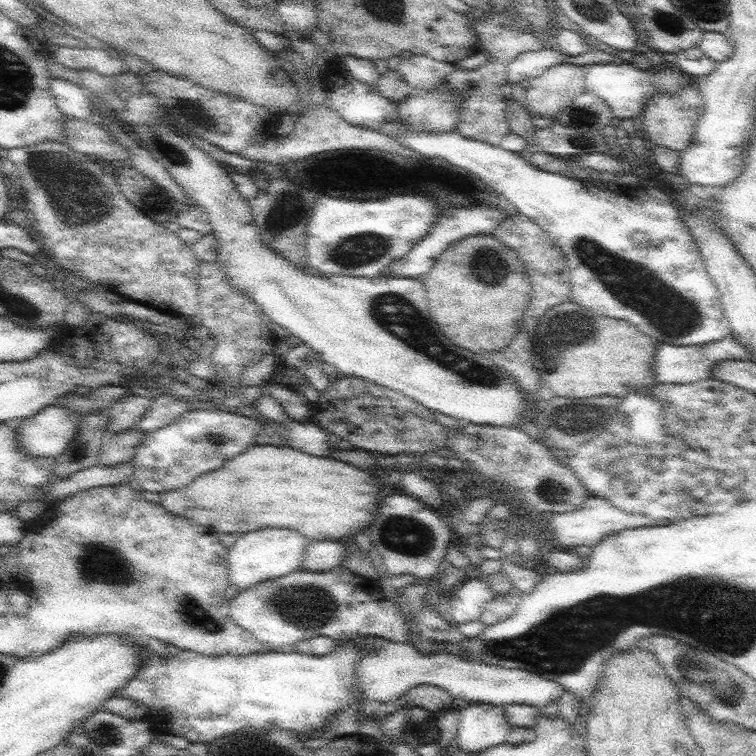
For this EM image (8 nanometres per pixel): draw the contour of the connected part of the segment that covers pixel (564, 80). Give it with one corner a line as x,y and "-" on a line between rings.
555,64
529,82
529,88
521,94
529,114
543,118
555,118
577,96
583,94
585,66

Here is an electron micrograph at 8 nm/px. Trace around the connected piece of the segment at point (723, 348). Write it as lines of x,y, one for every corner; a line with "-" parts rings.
727,334
727,338
723,338
721,342
711,342
707,346
669,346
669,344
661,344
657,346
655,358
653,358
653,374
655,380
661,384
669,384
669,386
685,386
685,384
693,384
693,382
701,382
711,378
711,370
719,364
719,362
729,362
729,360
749,360
749,352
745,350
743,342
735,336
735,334

